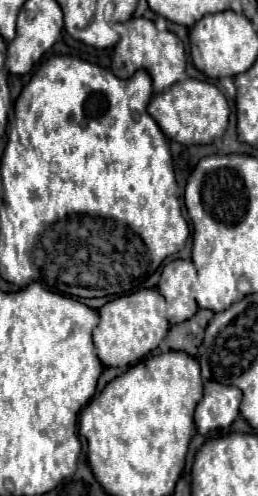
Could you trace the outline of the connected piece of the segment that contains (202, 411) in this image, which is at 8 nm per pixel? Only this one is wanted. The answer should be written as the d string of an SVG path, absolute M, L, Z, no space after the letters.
M208 381L204 385L204 397L194 411L194 421L198 431L210 433L214 429L228 429L232 421L240 415L238 411L240 401L242 401L240 389Z

